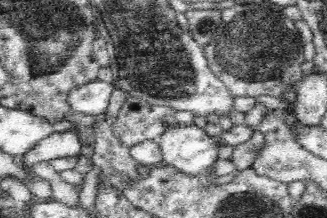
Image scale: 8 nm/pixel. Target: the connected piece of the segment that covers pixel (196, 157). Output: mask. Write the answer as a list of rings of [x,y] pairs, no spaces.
[[[196,125],[169,127],[160,136],[158,145],[164,158],[163,164],[174,168],[176,171],[181,171],[183,174],[198,175],[214,166],[214,163],[219,159],[218,151],[221,145],[244,144],[254,136],[256,130],[259,130],[258,126],[234,125],[228,132],[223,131],[220,136],[211,138]]]

